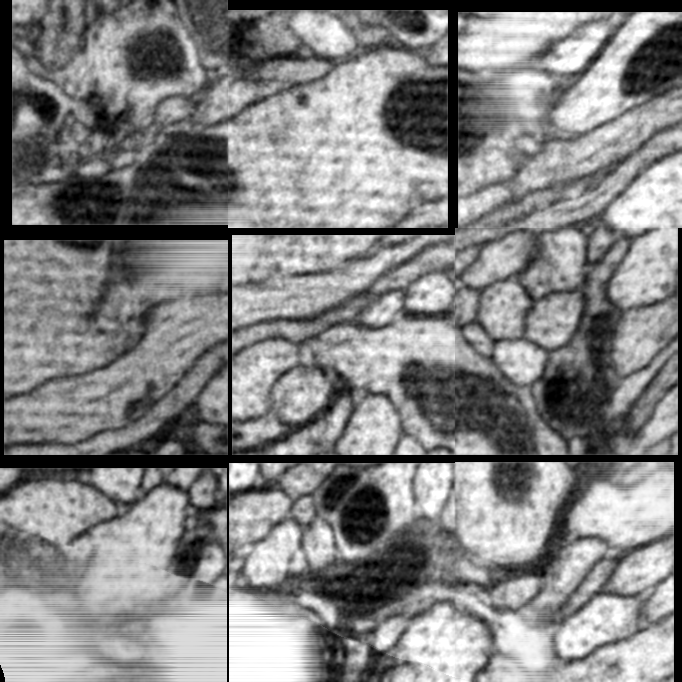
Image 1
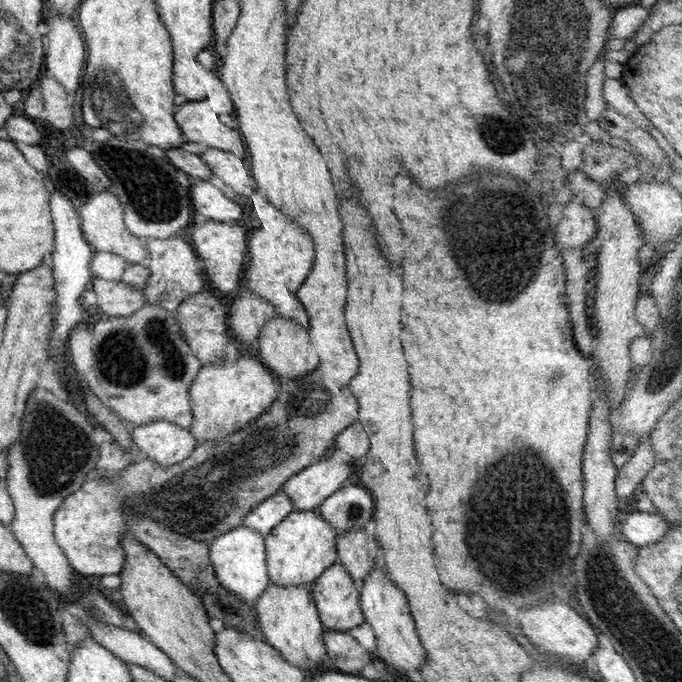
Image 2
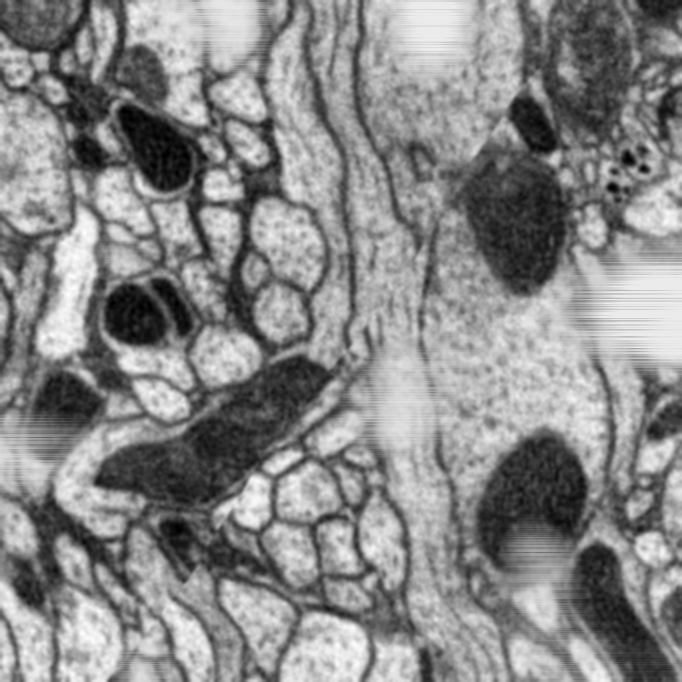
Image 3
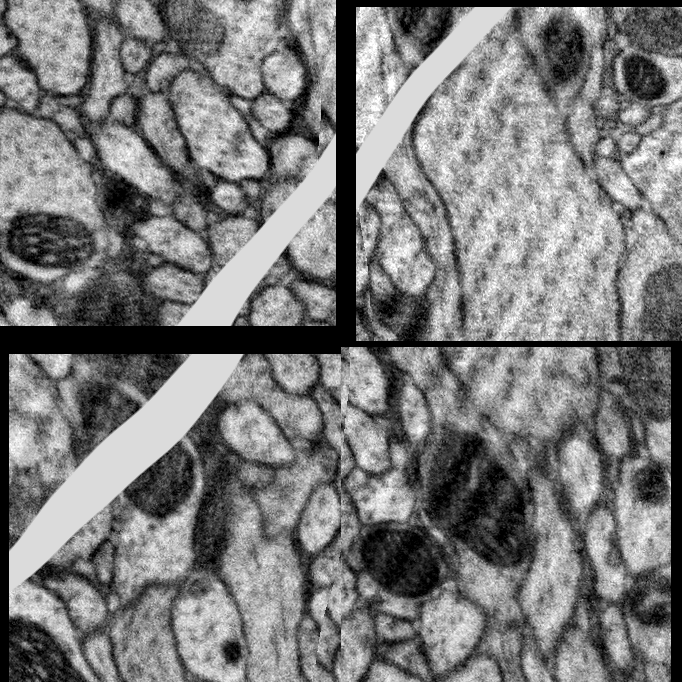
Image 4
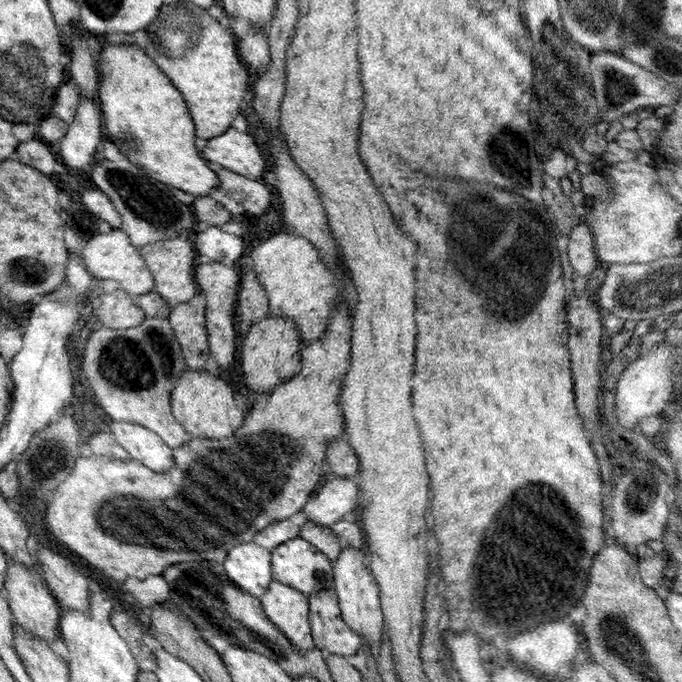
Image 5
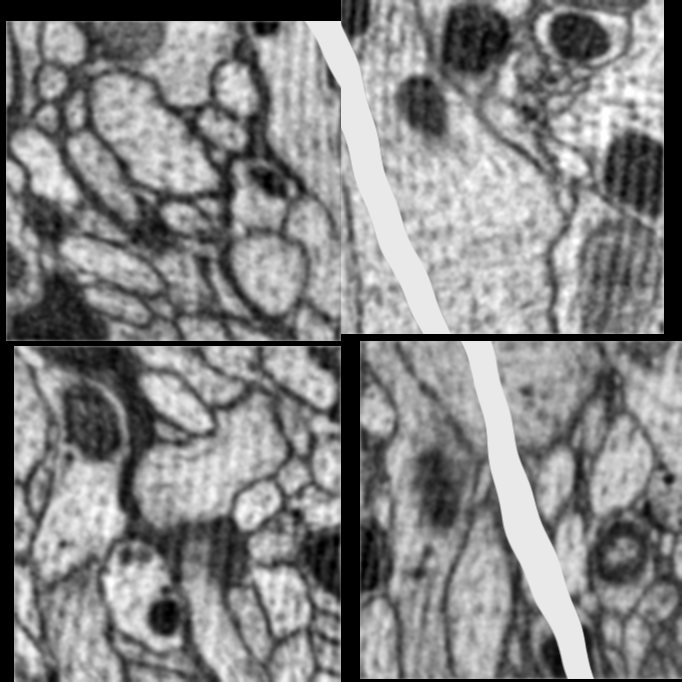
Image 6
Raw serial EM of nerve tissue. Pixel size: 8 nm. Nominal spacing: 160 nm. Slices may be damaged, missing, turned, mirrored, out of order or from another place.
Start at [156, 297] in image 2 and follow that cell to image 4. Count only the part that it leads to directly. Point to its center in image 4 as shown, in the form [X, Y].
[155, 117]

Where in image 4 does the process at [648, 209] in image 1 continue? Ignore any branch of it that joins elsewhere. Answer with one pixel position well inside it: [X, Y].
[452, 626]

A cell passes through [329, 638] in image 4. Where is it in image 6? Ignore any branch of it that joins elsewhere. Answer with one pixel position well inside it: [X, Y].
[243, 601]

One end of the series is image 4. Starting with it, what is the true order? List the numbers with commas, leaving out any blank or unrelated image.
4, 6, 1, 5, 3, 2

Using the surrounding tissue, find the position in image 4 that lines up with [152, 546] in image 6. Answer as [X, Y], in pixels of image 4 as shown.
[214, 589]

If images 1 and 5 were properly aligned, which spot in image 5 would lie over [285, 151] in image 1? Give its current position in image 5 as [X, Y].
[525, 361]

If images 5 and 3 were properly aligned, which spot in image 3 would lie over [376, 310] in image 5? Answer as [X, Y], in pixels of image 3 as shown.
[376, 266]

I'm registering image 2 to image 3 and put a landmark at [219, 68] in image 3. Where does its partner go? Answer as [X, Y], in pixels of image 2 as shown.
[196, 96]

